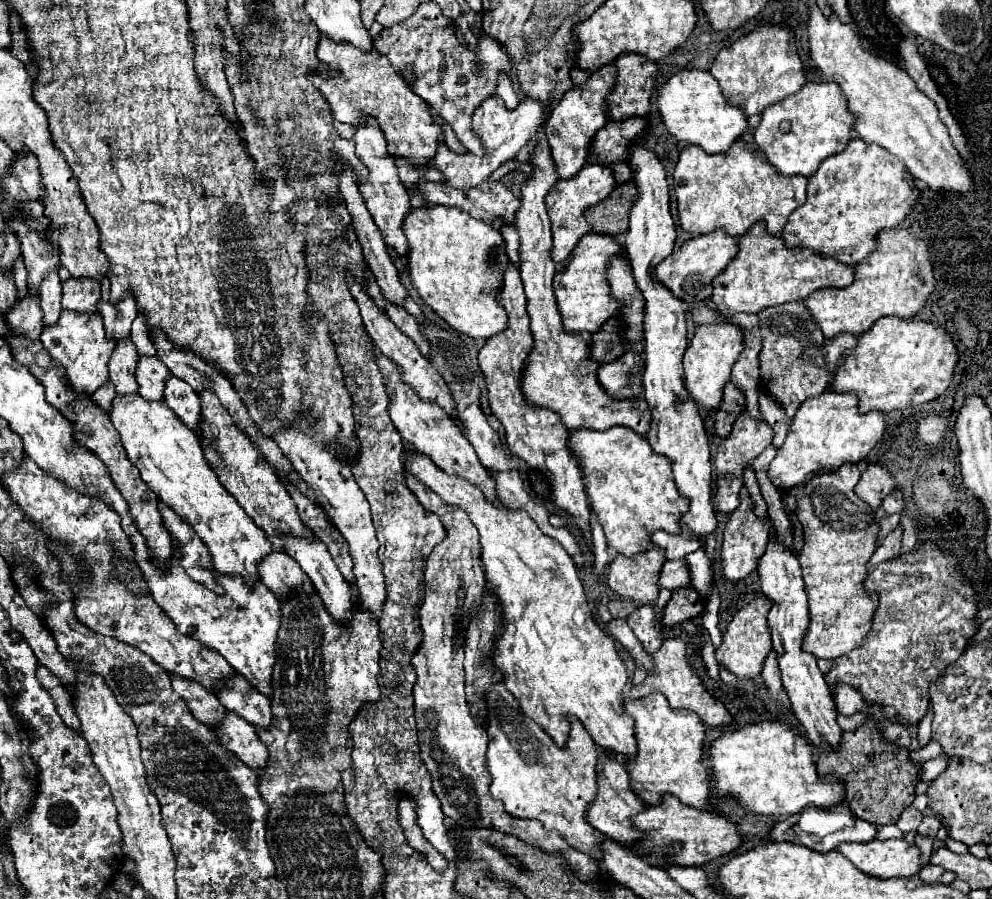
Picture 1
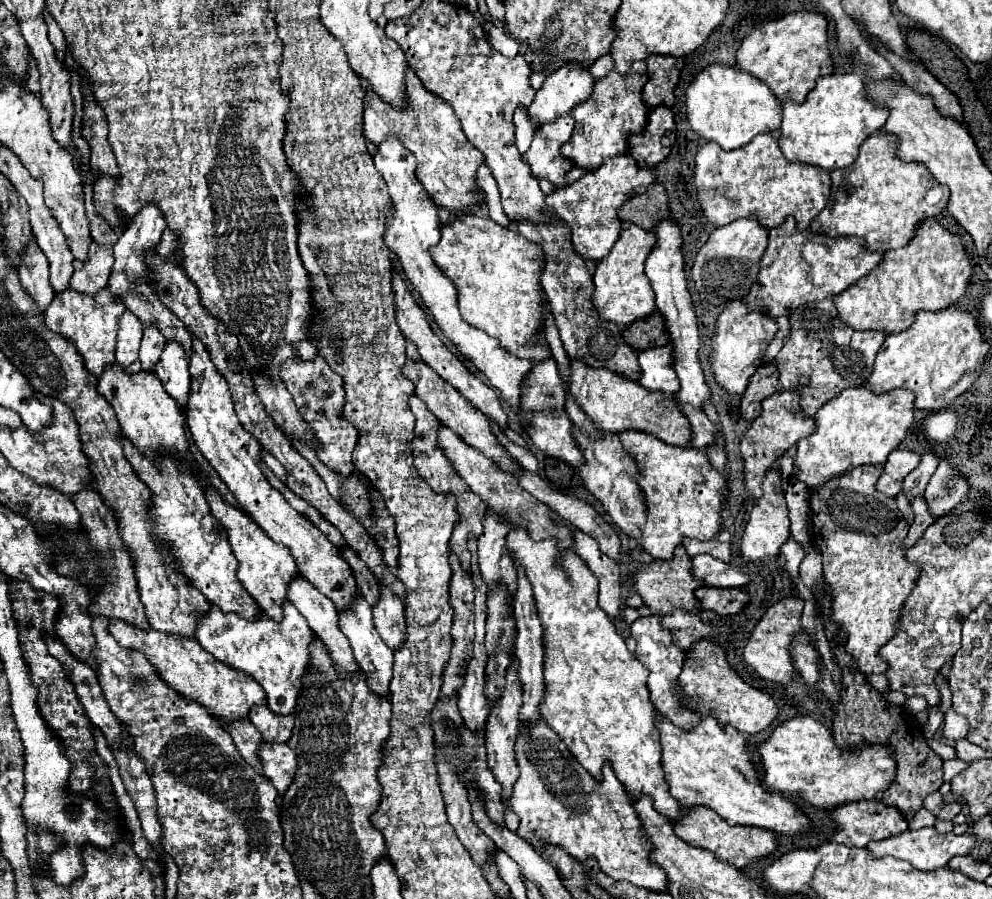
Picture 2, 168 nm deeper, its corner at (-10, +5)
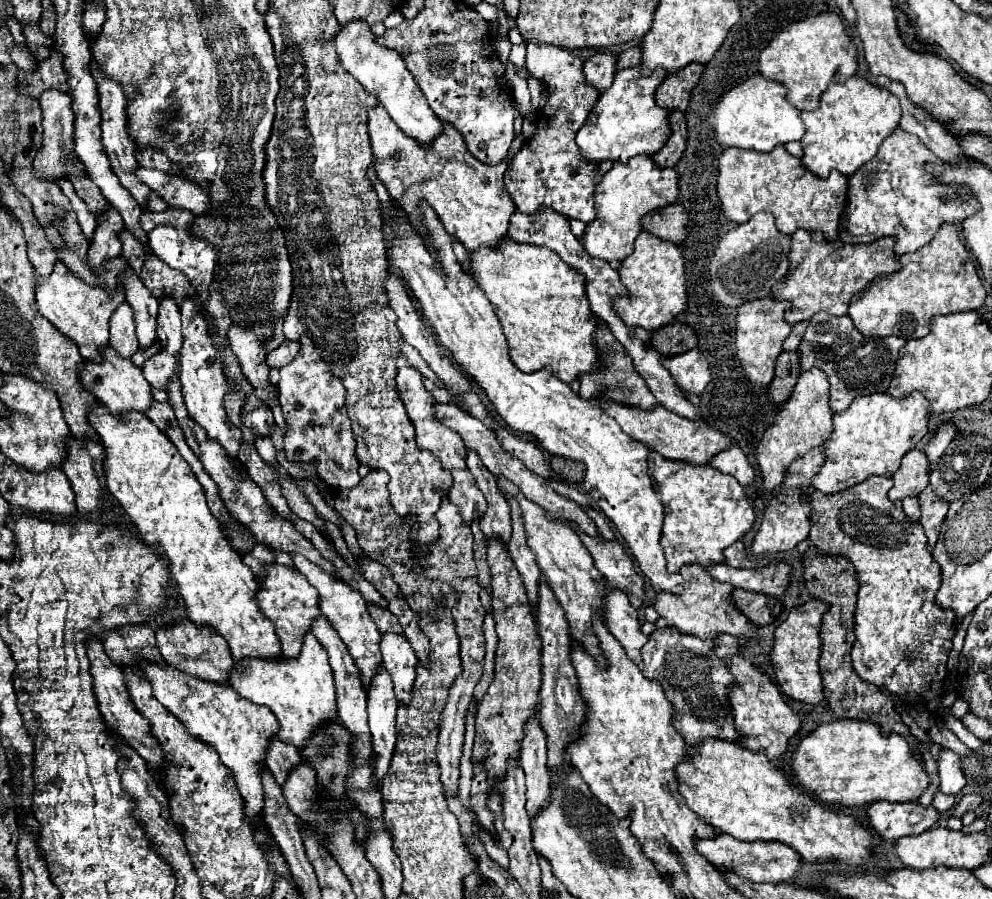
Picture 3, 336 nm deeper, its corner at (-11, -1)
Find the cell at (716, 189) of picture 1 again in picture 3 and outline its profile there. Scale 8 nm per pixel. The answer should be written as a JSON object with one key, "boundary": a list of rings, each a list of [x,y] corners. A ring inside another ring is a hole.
{"boundary":[[[783,145],[769,153],[731,147],[719,157],[717,197],[721,201],[723,215],[735,223],[745,223],[755,213],[767,211],[773,213],[777,229],[785,235],[791,235],[795,229],[805,229],[809,233],[821,231],[825,239],[835,241],[839,217],[847,201],[847,177],[835,171],[827,179],[815,177],[803,169],[801,161],[789,155]]]}

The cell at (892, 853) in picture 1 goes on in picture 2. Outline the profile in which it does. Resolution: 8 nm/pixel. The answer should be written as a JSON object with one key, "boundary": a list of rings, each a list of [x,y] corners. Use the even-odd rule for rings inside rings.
{"boundary":[[[924,827],[918,831],[906,831],[906,833],[888,837],[884,841],[872,841],[872,843],[868,843],[868,849],[872,851],[874,857],[890,855],[890,857],[908,861],[912,867],[916,867],[920,871],[934,871],[938,867],[948,865],[950,859],[956,855],[968,855],[974,849],[974,843],[976,843],[976,837],[972,833],[954,835],[952,831],[950,833],[938,833],[934,827]]]}

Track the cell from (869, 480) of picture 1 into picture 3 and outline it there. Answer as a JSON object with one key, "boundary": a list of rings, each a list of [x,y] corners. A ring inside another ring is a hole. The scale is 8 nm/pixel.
{"boundary":[[[911,449],[911,453],[907,453],[901,459],[899,471],[895,471],[891,475],[893,487],[889,489],[889,499],[903,501],[909,495],[921,493],[929,485],[929,467],[927,465],[929,465],[929,461],[927,461],[925,453]]]}

